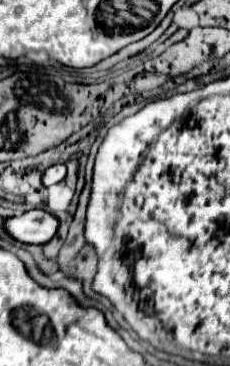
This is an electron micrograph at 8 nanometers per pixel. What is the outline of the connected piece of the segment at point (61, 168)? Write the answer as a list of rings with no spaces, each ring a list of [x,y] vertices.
[[[51,165],[49,169],[45,169],[45,173],[41,177],[41,181],[43,181],[45,187],[55,185],[55,183],[59,183],[63,179],[65,179],[65,165]]]

